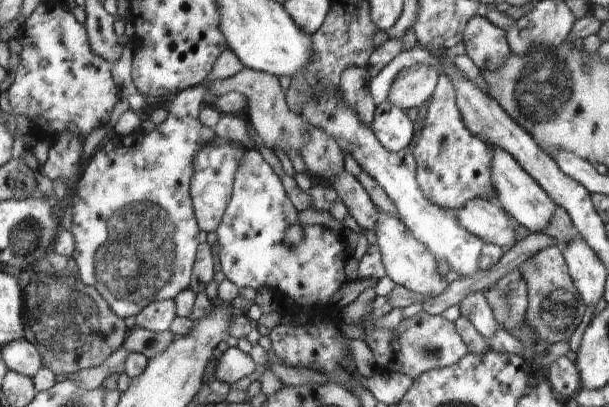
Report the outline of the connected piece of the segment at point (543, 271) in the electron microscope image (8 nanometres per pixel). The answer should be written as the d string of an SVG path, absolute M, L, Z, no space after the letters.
M558 246L542 249L536 256L521 262L519 268L527 284L525 321L532 327L532 334L536 334L536 340L544 340L548 344L568 342L582 322L587 306L572 282L561 249Z

